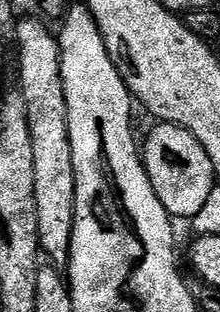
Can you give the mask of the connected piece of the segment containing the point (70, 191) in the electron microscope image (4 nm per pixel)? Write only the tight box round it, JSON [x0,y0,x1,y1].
[16,19,76,269]

